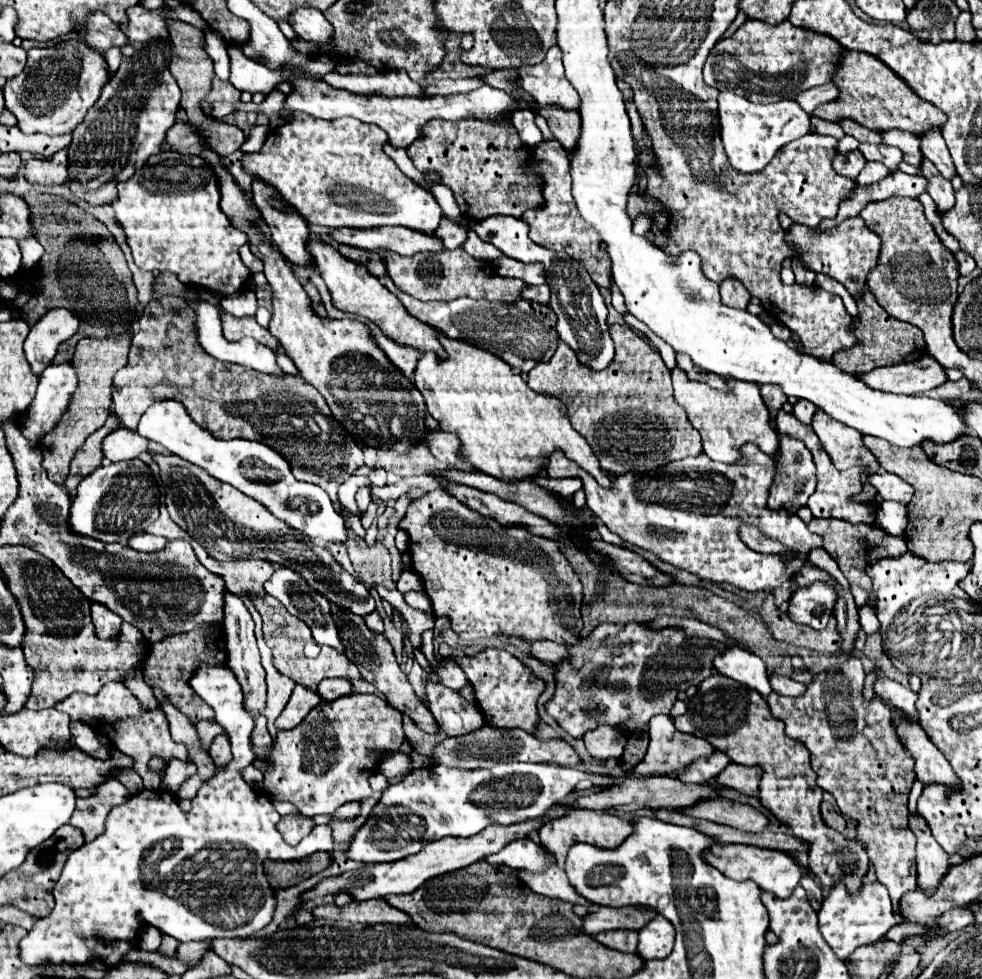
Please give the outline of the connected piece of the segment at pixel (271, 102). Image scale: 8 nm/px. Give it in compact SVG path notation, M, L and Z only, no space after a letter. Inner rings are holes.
M272 91L270 95L266 95L266 99L264 99L256 109L258 109L260 113L266 113L266 115L270 117L270 125L272 125L272 127L274 127L274 125L282 125L284 121L280 119L280 109L282 109L284 101L286 101L286 95Z

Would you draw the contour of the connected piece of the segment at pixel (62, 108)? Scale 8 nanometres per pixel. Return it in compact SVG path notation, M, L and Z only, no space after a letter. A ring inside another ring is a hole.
M74 39L48 49L30 49L22 75L8 79L2 87L6 101L4 107L18 119L18 129L24 133L72 133L84 119L86 111L98 101L98 95L108 79L104 57Z

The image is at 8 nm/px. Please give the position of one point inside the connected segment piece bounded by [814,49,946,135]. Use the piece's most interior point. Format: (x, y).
(890, 104)

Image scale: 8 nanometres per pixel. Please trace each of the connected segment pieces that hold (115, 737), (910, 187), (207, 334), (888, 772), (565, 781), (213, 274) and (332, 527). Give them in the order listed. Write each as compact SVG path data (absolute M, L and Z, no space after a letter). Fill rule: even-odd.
M108 683L106 687L102 687L98 691L98 695L86 695L86 693L68 695L66 699L62 699L56 705L56 709L66 713L66 715L70 715L70 719L74 719L74 721L82 721L82 723L90 725L94 731L104 733L114 747L118 747L122 753L130 755L134 759L134 769L142 777L146 789L154 791L162 783L162 775L160 773L148 771L148 761L154 755L162 757L166 763L172 757L188 759L186 747L174 743L170 739L170 729L168 729L168 723L166 723L166 717L164 717L162 709L158 707L154 711L144 711L140 707L138 699L130 691L126 691L126 687L122 687L122 683Z
M892 171L886 179L882 179L882 183L872 183L870 187L858 185L858 191L854 191L854 195L850 195L850 199L842 201L842 207L840 207L836 219L822 221L820 229L834 227L842 219L858 215L862 211L862 207L866 207L866 203L882 201L882 199L888 199L892 195L918 197L924 191L926 191L926 179L922 175L914 175L912 177L912 175L906 175L902 171Z
M200 303L196 307L194 329L196 329L196 337L198 337L200 347L206 349L214 359L224 361L224 363L238 363L238 365L244 365L244 367L250 367L250 369L256 369L256 371L275 377L282 377L284 375L284 372L278 367L278 363L276 363L276 353L272 349L260 345L258 341L254 341L250 337L244 337L244 339L238 339L238 341L226 341L224 339L222 325L220 325L220 309L218 307L214 307L210 303Z
M850 657L814 675L804 695L784 697L772 691L766 701L772 715L784 721L786 735L810 751L818 787L834 795L844 815L858 819L856 839L866 843L866 853L876 869L876 877L888 889L894 915L898 915L902 895L916 887L916 839L908 827L908 793L916 777L914 759L892 729L890 707L880 701L868 703L864 699L864 679L862 661Z
M532 763L534 771L532 771L532 779L540 777L542 779L542 791L540 795L536 795L536 801L540 801L540 805L532 805L532 817L536 819L538 815L546 813L546 809L552 809L554 805L564 803L568 797L568 793L572 793L572 789L578 785L578 781L586 779L586 773L578 771L578 769L568 769L568 767L556 767L556 765L538 765Z
M166 151L154 155L128 181L118 183L118 197L112 207L140 269L172 271L182 283L232 295L250 277L238 255L246 235L232 227L218 201L218 181L210 165L200 157L188 159L186 155Z
M158 401L152 407L148 407L148 411L140 419L138 433L144 439L162 445L170 453L206 469L216 479L254 497L278 519L286 521L294 529L300 529L308 537L326 543L344 543L348 539L344 519L334 509L328 493L314 483L294 479L290 463L286 463L286 457L278 455L278 451L274 451L272 447L246 439L220 441L212 437L208 431L204 431L200 425L196 425L192 417L186 413L184 405L176 401Z

